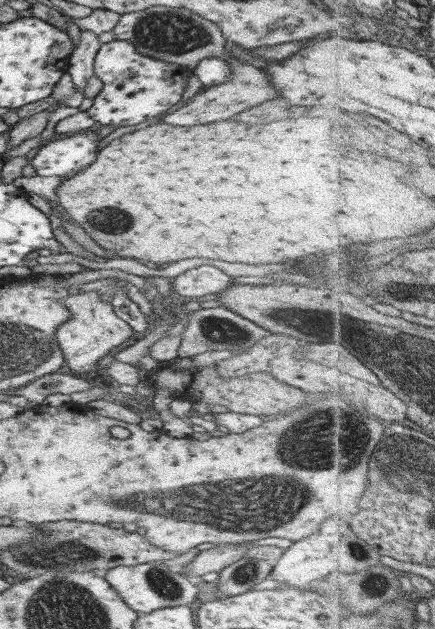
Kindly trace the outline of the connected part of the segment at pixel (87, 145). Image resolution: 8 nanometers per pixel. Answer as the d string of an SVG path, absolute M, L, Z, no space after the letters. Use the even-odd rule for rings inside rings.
M81 131L46 142L35 153L31 165L41 177L59 177L61 181L71 179L93 163L99 151L99 141L97 131Z

